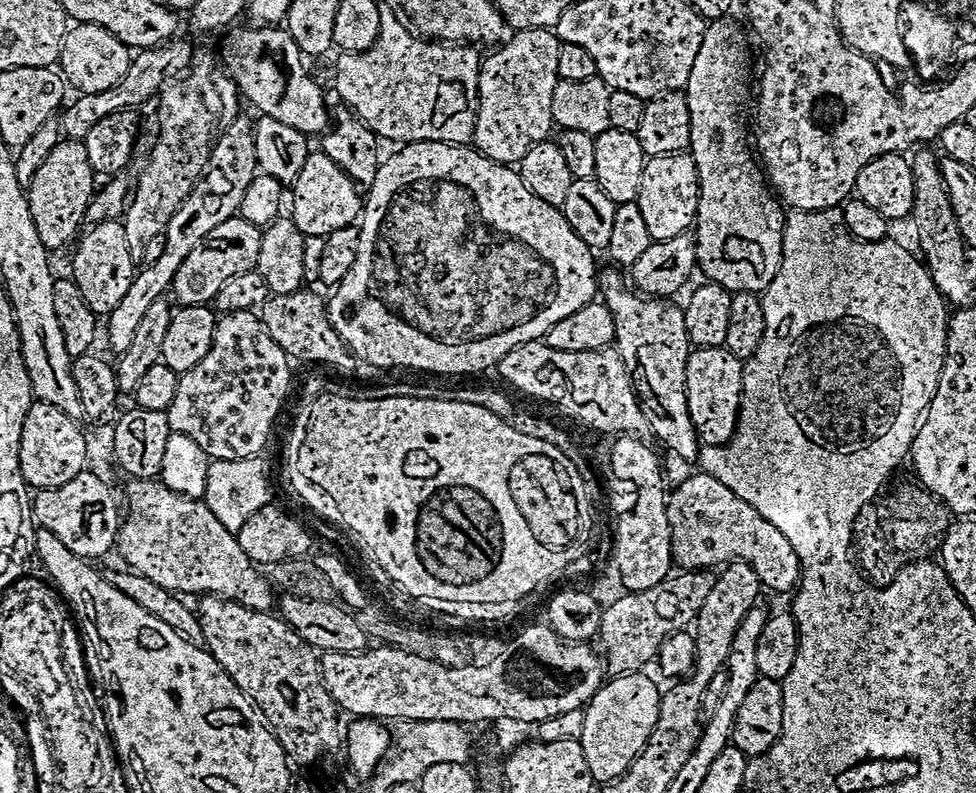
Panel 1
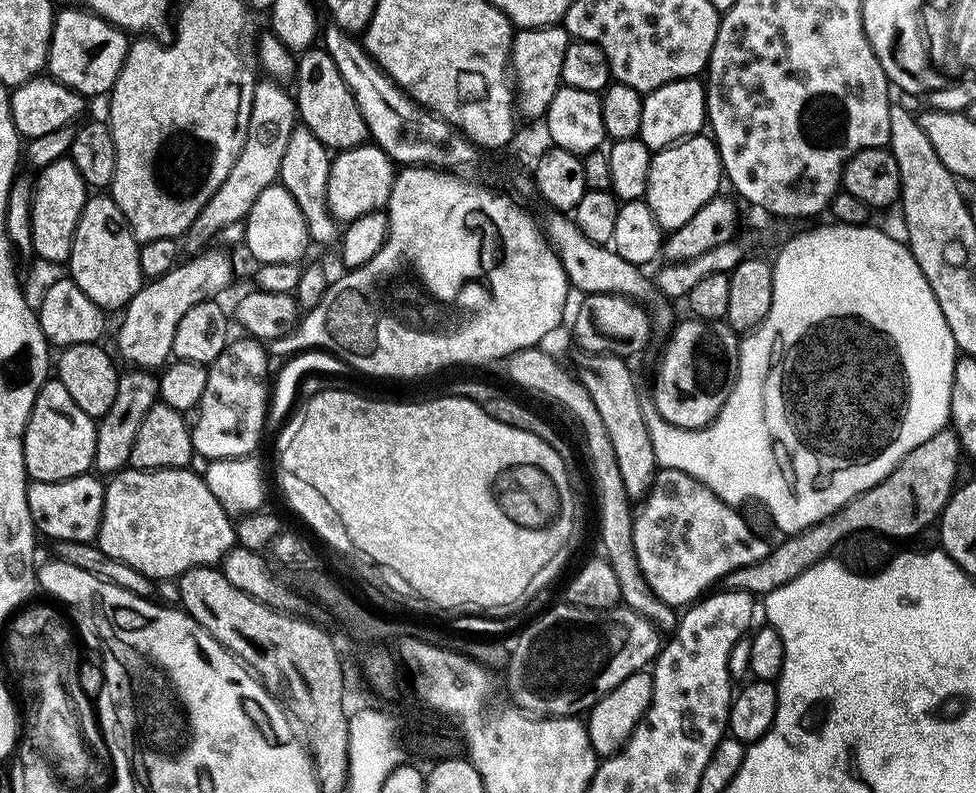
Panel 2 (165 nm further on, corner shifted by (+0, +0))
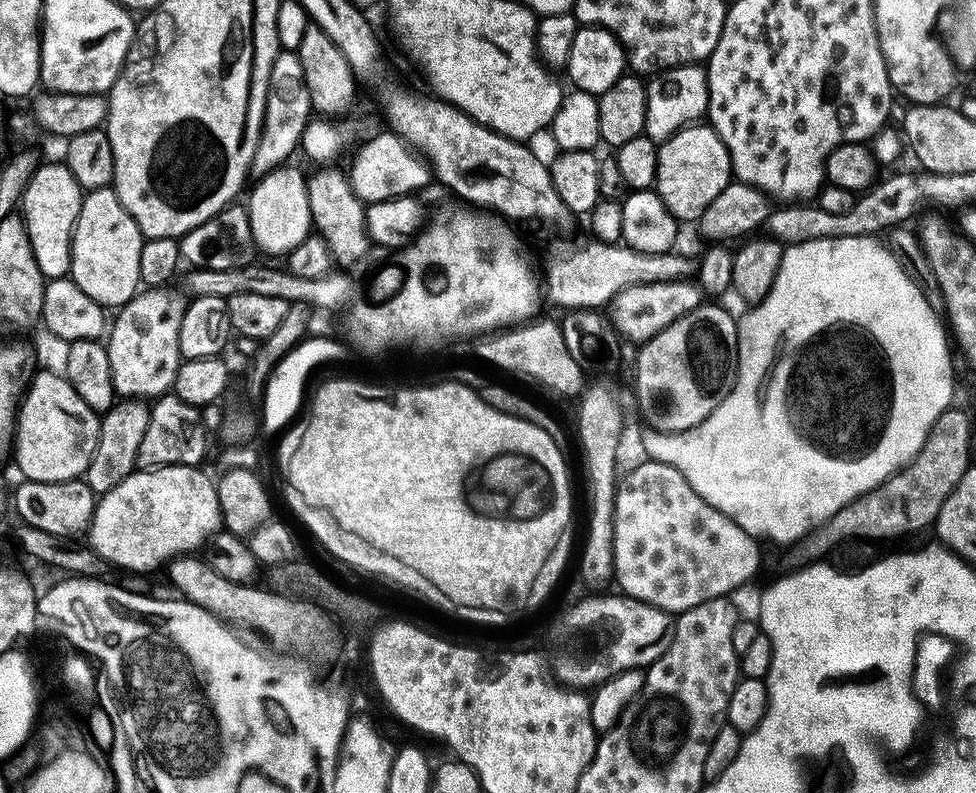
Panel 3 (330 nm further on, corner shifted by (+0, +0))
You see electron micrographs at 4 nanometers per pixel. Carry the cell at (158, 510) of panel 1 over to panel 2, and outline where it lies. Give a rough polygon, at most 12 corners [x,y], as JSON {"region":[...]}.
{"region":[[188,468],[115,473],[99,551],[171,581],[219,565],[233,517]]}

